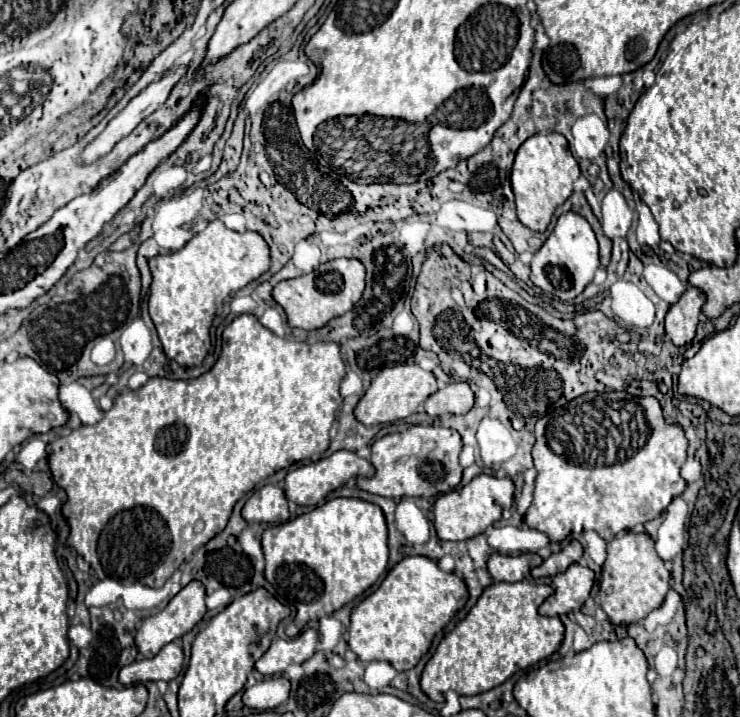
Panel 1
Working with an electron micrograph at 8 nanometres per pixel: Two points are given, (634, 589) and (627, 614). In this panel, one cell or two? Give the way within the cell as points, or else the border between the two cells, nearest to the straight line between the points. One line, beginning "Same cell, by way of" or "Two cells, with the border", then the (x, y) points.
Same cell, by way of (635, 602)

